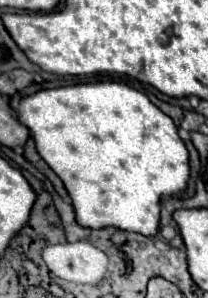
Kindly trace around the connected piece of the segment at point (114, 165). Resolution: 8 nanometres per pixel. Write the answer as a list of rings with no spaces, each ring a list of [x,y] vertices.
[[[78,83],[56,89],[42,89],[28,95],[18,105],[18,119],[26,125],[36,141],[40,157],[62,179],[74,211],[76,221],[88,229],[116,227],[140,235],[156,235],[160,221],[160,205],[176,191],[184,191],[188,183],[188,151],[178,137],[174,121],[162,113],[144,93],[118,83]]]

